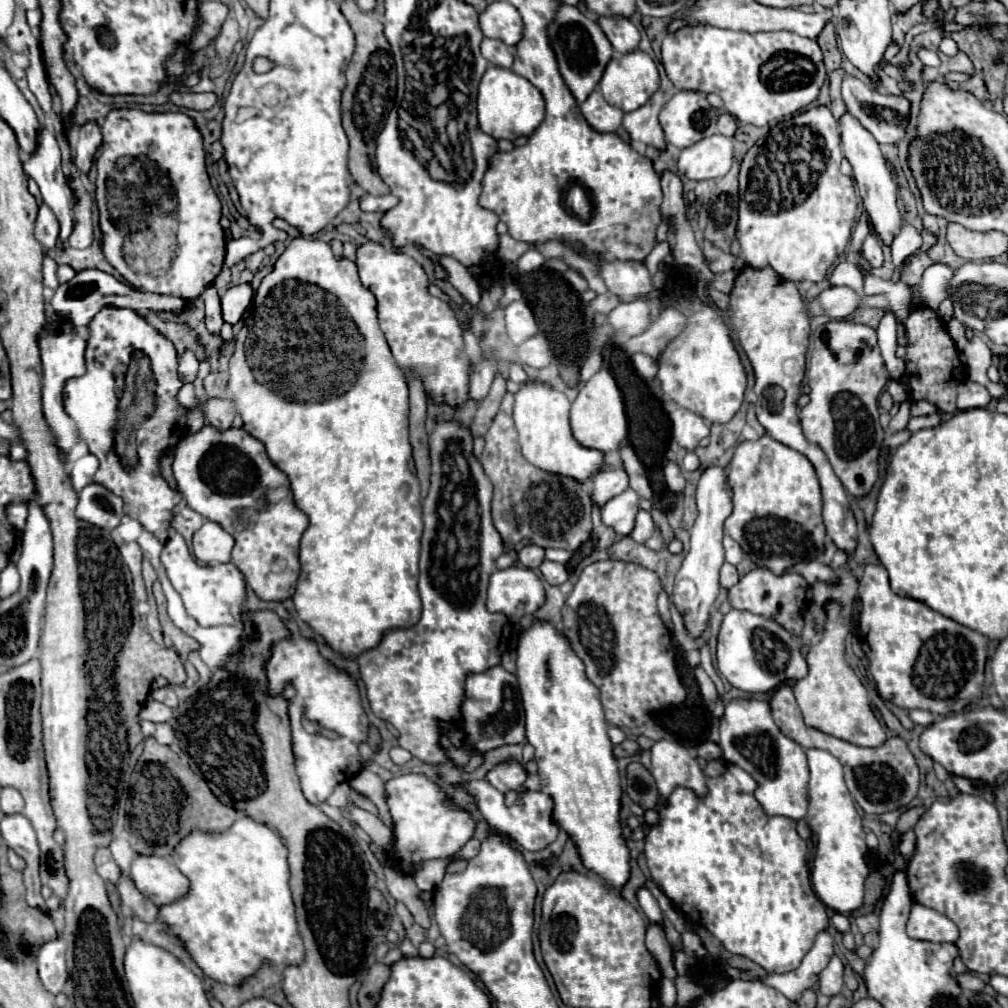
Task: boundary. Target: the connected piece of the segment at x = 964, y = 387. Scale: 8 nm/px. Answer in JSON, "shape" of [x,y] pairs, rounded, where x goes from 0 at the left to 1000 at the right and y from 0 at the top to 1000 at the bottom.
{"shape":[[[954,379],[950,383],[950,407],[962,407],[962,405],[974,405],[982,399],[980,387],[970,379]]]}

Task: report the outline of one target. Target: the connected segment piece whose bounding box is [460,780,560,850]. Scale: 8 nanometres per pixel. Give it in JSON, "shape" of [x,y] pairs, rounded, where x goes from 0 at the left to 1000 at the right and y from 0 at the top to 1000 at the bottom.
{"shape":[[[466,774],[466,776],[456,776],[460,784],[470,782],[470,794],[472,802],[478,806],[478,812],[484,815],[486,821],[498,825],[500,829],[508,831],[522,843],[538,843],[544,837],[548,837],[556,825],[556,819],[550,815],[548,806],[550,806],[550,794],[542,790],[540,786],[522,786],[518,788],[508,800],[500,798],[500,788],[488,782],[482,774]]]}

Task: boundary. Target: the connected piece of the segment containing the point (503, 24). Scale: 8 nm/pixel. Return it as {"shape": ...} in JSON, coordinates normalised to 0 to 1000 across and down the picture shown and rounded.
{"shape":[[[486,2],[476,14],[476,28],[482,38],[494,38],[504,46],[518,40],[518,18],[504,2]]]}

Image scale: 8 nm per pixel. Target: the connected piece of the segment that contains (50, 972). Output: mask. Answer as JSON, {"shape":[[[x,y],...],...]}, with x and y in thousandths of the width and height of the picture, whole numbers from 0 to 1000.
{"shape":[[[52,933],[46,935],[40,944],[38,944],[38,966],[42,976],[46,978],[48,984],[58,986],[62,984],[65,972],[67,972],[67,962],[65,962],[65,948],[63,948],[65,937],[62,933]]]}

